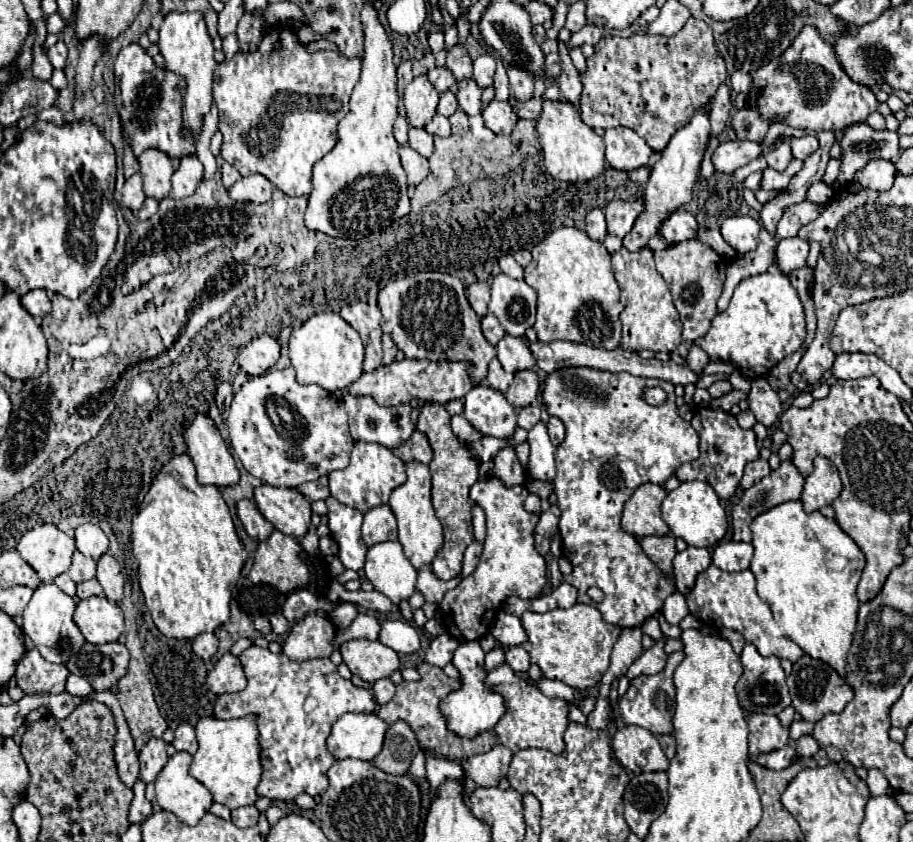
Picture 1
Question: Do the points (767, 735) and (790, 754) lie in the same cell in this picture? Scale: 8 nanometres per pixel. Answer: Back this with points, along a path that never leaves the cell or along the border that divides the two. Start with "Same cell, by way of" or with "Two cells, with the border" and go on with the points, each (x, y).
Two cells, with the border (755, 760), (761, 754), (777, 751), (778, 749), (782, 749), (782, 747), (789, 745), (790, 743)

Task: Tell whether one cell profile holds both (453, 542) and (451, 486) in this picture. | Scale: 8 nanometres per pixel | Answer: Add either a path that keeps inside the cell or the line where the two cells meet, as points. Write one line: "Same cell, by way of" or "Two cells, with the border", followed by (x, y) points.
Same cell, by way of (459, 498)

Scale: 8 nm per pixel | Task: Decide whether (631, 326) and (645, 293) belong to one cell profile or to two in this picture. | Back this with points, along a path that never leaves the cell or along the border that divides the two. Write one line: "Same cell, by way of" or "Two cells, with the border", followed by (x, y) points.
Same cell, by way of (638, 311)

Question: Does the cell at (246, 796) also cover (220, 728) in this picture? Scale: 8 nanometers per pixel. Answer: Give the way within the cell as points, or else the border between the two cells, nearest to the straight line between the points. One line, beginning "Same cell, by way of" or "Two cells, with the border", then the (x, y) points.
Same cell, by way of (222, 776), (210, 732)

